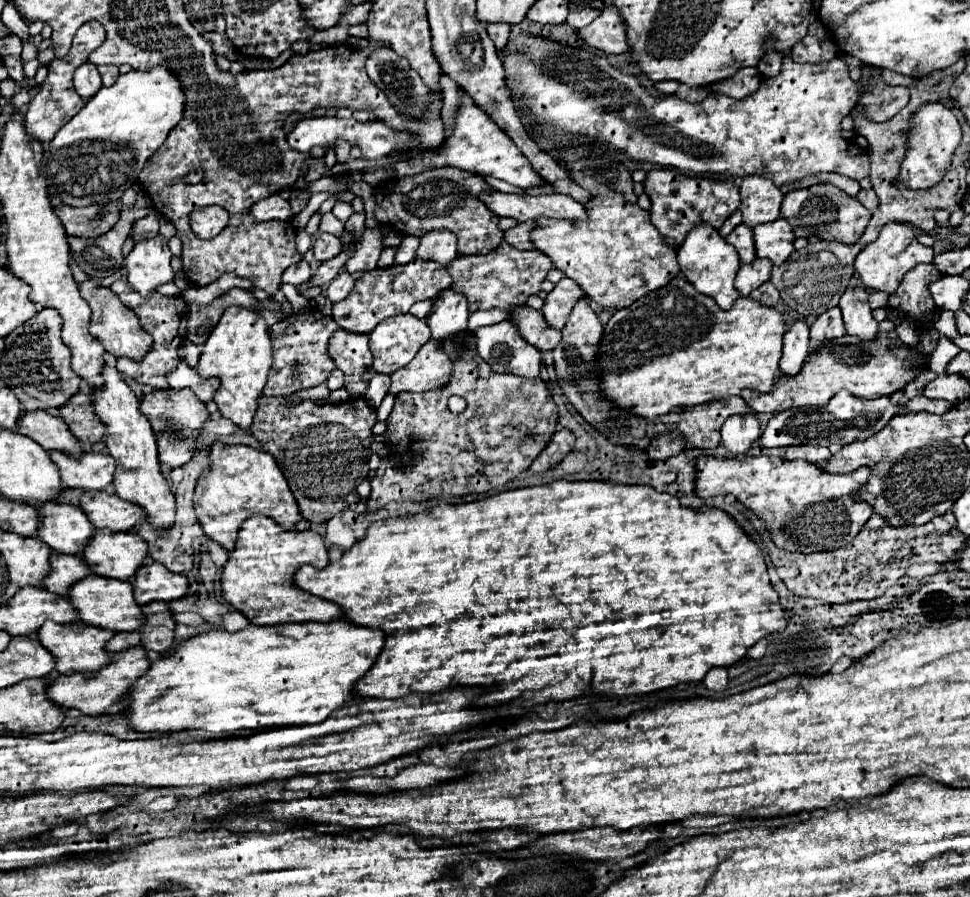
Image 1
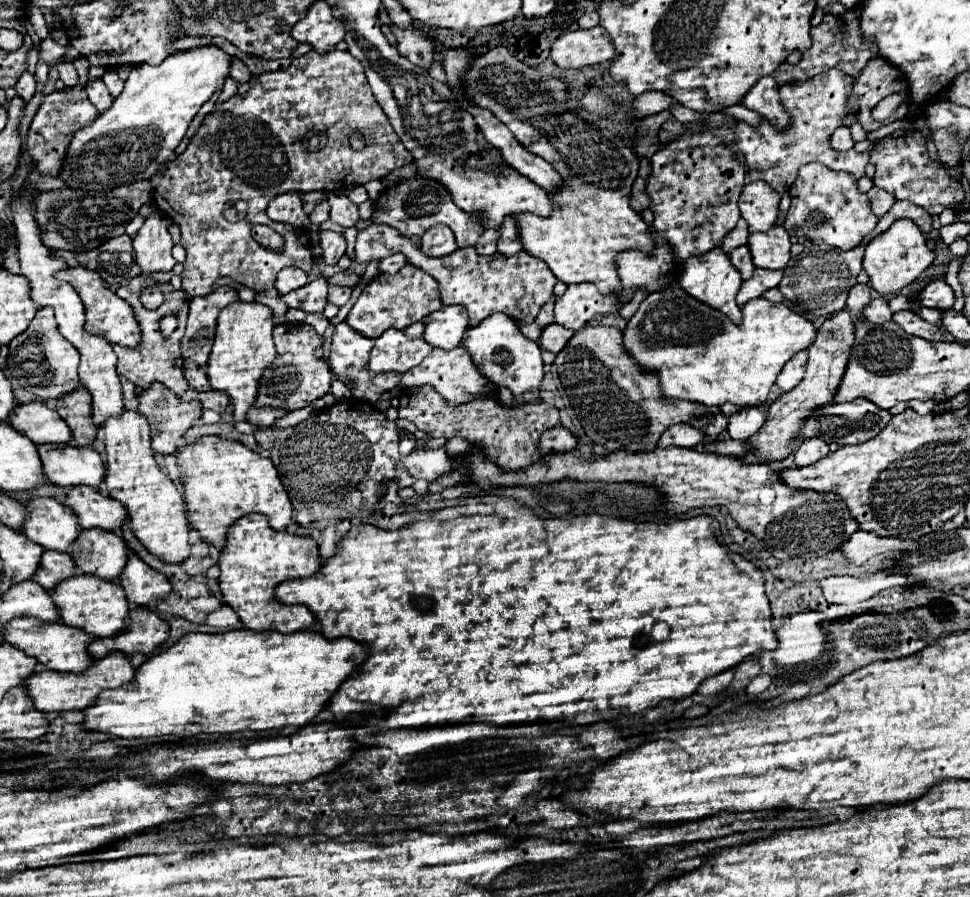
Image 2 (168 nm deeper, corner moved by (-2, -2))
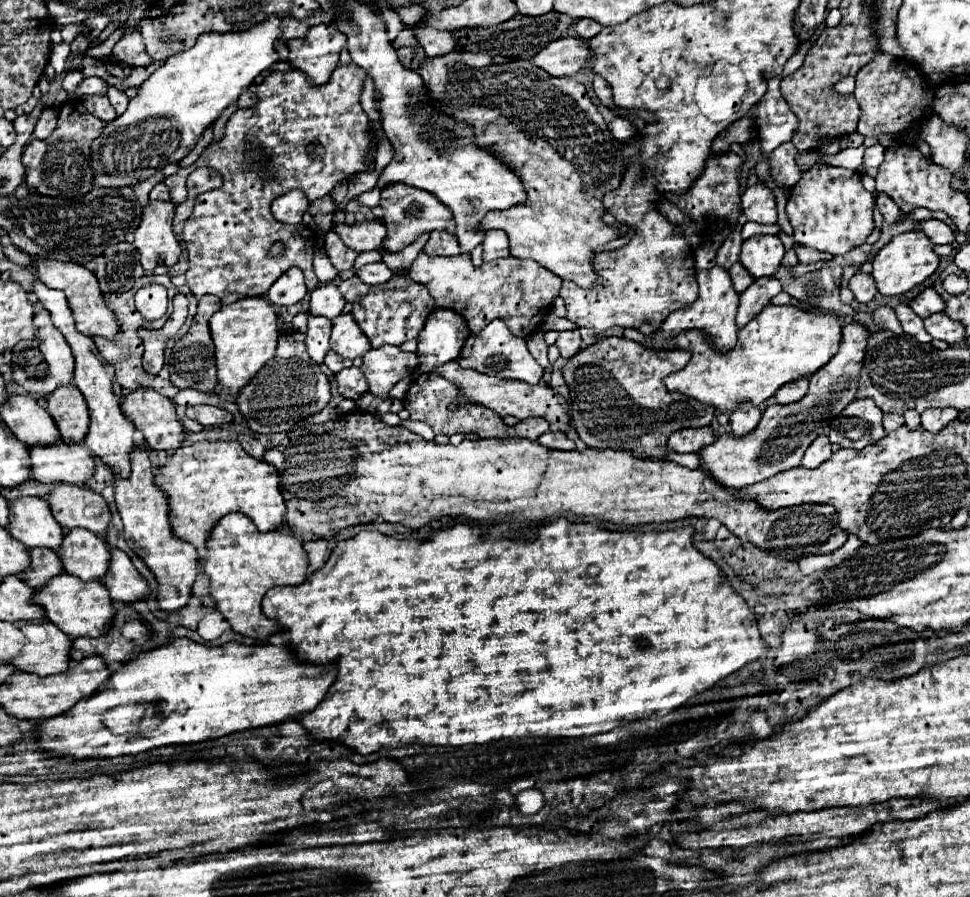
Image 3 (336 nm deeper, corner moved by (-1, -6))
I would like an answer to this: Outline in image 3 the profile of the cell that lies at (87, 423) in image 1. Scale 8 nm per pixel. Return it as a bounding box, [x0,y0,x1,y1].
[47,383,89,443]

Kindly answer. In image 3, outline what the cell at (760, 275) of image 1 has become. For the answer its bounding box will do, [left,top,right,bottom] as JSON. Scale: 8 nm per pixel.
[737,277,781,327]

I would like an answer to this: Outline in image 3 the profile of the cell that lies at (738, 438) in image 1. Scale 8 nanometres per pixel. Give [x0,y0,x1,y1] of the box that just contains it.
[729,403,761,437]

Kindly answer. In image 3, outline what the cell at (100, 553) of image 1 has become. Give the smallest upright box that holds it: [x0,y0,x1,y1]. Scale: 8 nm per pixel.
[57,529,111,581]

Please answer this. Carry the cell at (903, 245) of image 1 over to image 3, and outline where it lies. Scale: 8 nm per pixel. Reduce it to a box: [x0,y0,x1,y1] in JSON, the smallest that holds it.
[871,231,941,297]

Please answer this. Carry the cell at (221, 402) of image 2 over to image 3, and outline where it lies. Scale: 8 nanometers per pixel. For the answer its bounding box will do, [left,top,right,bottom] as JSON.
[185,405,233,427]

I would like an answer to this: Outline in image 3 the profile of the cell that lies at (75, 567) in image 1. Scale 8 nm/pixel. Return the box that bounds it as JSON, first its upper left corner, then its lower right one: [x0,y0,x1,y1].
[21,549,63,589]

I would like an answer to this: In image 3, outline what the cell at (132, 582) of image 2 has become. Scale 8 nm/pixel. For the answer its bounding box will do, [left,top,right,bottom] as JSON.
[103,549,149,603]

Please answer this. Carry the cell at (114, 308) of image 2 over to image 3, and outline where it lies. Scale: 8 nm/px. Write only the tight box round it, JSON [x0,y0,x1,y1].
[35,259,119,339]

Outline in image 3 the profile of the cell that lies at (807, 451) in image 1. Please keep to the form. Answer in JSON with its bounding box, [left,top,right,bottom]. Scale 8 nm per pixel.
[803,435,831,469]

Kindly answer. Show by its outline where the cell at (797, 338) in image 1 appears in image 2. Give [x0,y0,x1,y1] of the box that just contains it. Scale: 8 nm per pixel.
[776,351,808,393]

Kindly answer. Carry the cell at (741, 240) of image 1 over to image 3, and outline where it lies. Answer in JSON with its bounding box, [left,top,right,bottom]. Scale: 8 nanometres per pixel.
[729,263,753,293]

